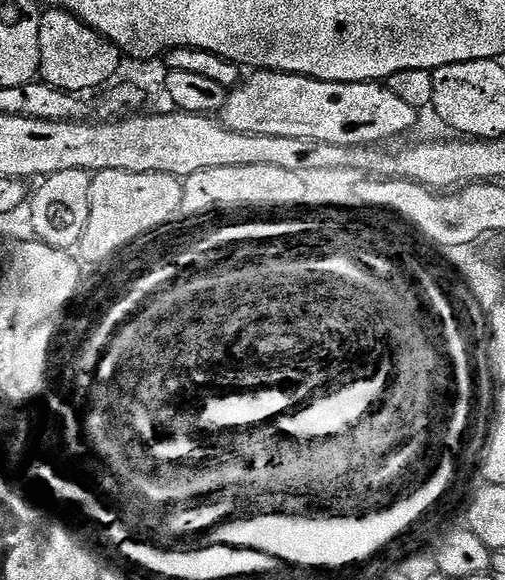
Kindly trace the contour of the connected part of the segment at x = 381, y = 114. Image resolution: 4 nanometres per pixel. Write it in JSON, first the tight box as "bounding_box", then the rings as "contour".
{"bounding_box":[219,70,419,146],"contour":[[[253,70],[250,75],[226,93],[220,108],[219,120],[231,132],[291,136],[336,146],[377,146],[384,138],[407,133],[419,118],[418,110],[380,82],[324,82],[278,70]]]}

